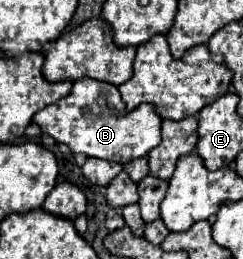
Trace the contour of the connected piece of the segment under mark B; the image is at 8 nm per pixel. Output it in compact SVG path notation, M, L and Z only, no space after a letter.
M80 79L74 81L70 95L38 111L32 123L36 123L44 133L54 137L56 143L68 145L72 153L84 153L86 157L106 159L124 165L132 159L146 157L150 149L160 143L162 119L158 119L154 107L150 107L148 103L142 103L142 107L136 107L126 115L122 113L124 103L116 87L94 79Z

